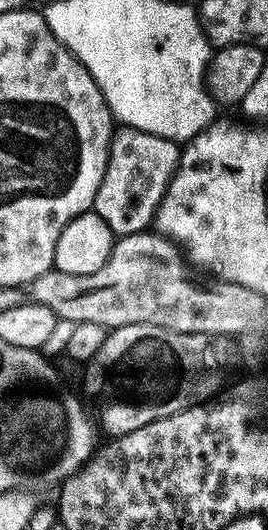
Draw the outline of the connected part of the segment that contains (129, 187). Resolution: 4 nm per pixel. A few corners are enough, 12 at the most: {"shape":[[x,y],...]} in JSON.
{"shape":[[123,126],[93,211],[116,237],[152,227],[180,145]]}

